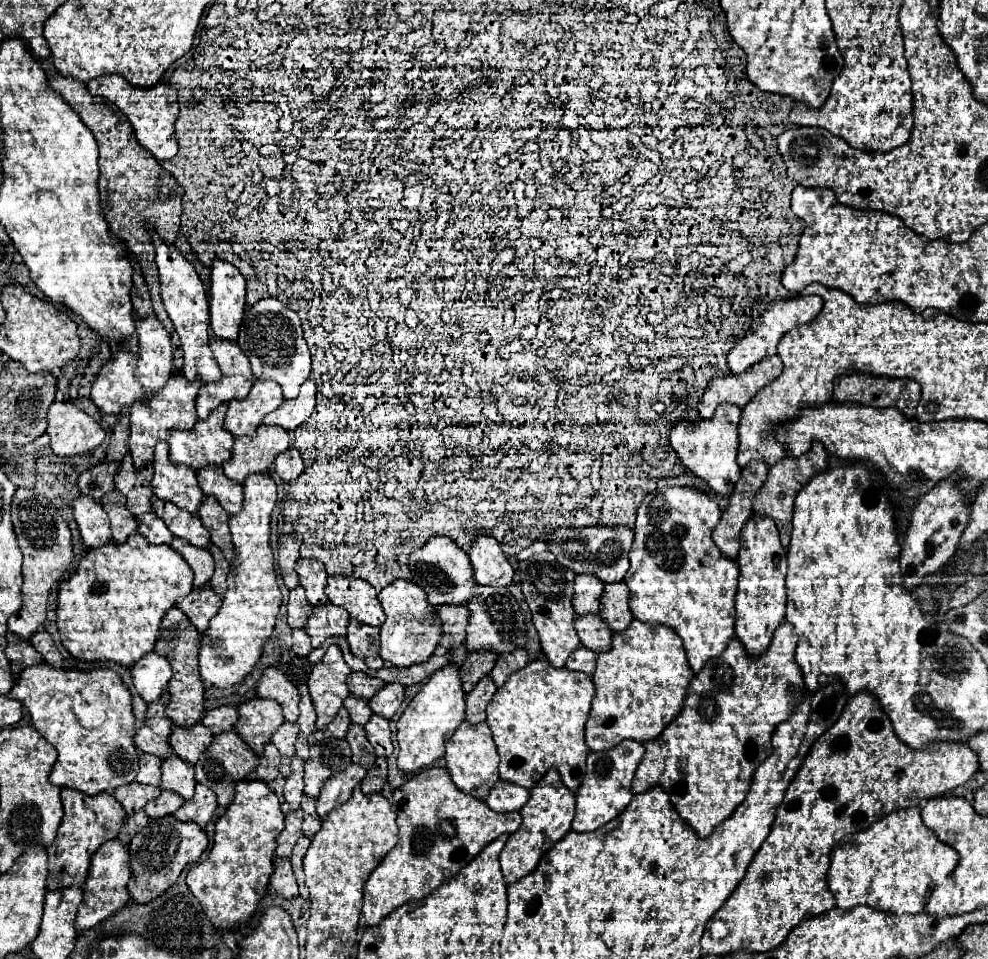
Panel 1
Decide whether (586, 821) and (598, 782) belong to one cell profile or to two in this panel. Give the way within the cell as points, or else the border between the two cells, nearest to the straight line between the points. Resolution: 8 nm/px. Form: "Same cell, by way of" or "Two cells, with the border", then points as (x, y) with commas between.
Same cell, by way of (595, 803)

